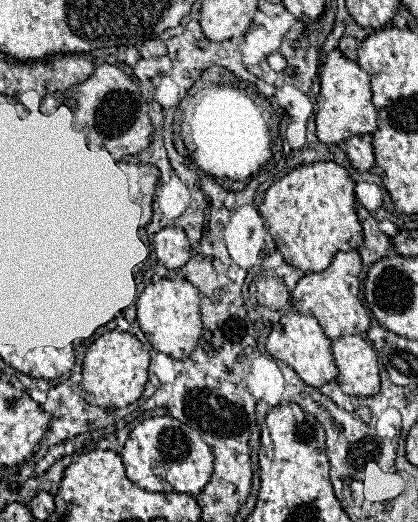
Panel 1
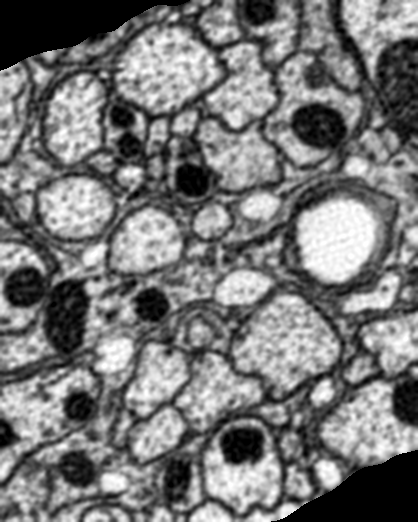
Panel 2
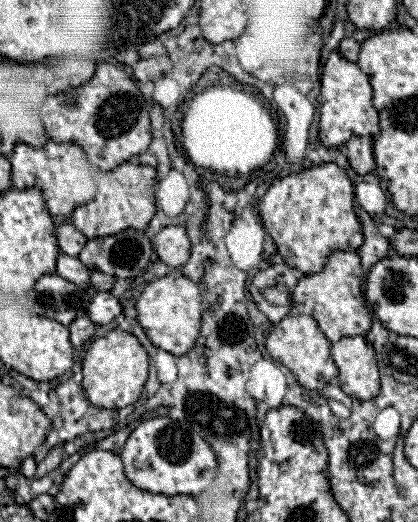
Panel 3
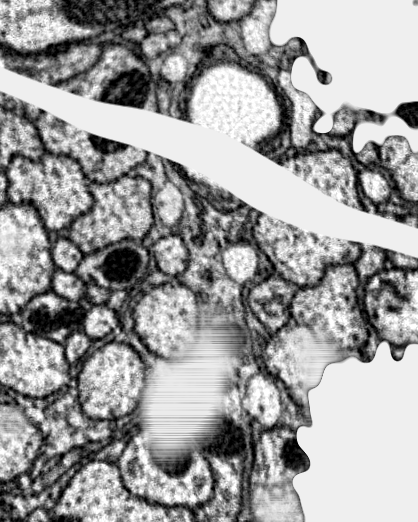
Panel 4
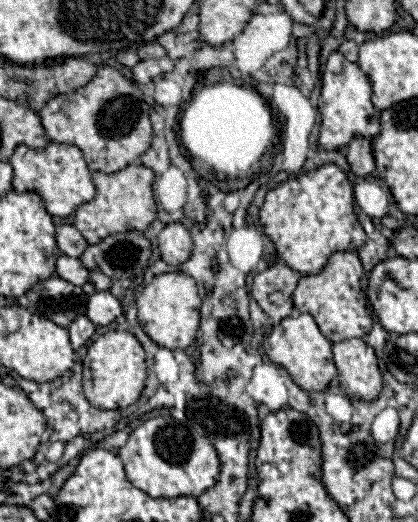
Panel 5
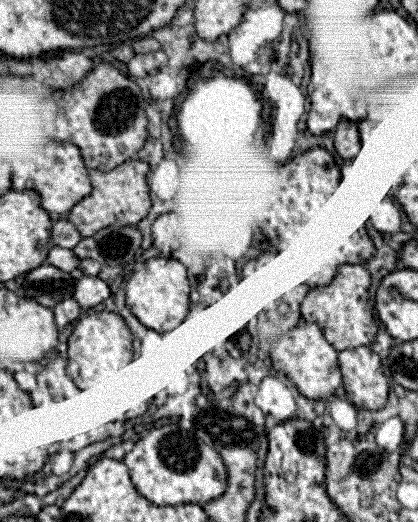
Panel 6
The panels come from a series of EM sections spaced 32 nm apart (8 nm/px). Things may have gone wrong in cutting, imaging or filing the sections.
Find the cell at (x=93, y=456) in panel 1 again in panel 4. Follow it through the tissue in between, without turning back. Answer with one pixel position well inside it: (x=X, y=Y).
(x=94, y=507)

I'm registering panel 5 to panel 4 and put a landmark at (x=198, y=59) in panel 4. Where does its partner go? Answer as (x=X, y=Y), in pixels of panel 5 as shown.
(x=191, y=83)

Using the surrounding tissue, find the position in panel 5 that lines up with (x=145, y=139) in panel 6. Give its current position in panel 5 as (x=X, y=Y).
(x=149, y=145)

